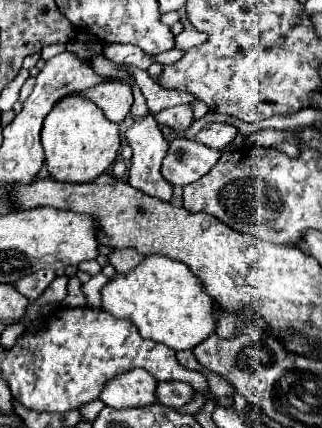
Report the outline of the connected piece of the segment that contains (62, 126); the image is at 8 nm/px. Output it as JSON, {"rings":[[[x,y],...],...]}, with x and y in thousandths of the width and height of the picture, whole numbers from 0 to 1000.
{"rings":[[[205,220],[137,276],[130,341],[143,355],[149,402],[168,421],[280,425],[304,407],[317,407],[366,360],[373,346],[366,290],[335,285],[317,257],[292,238],[273,238],[273,229],[248,220]]]}

